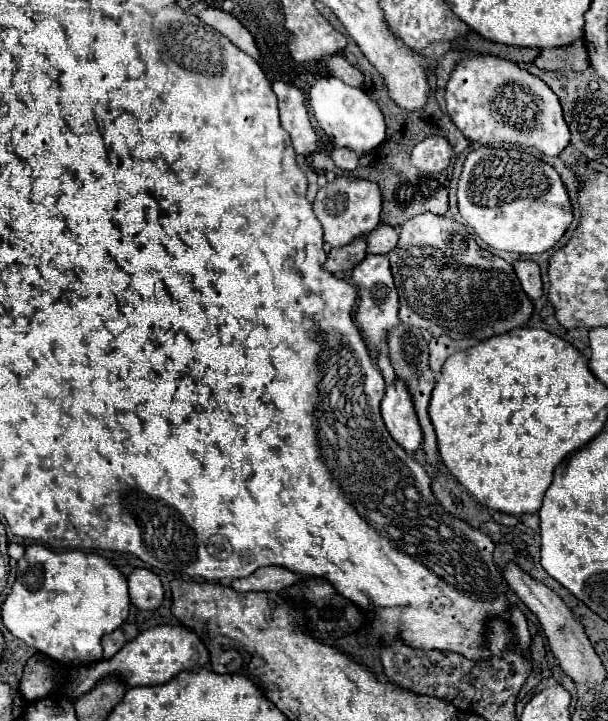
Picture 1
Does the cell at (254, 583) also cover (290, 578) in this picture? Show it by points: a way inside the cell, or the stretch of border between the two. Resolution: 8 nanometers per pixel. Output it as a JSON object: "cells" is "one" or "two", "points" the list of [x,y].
{"cells":"one","points":[[266,580]]}

